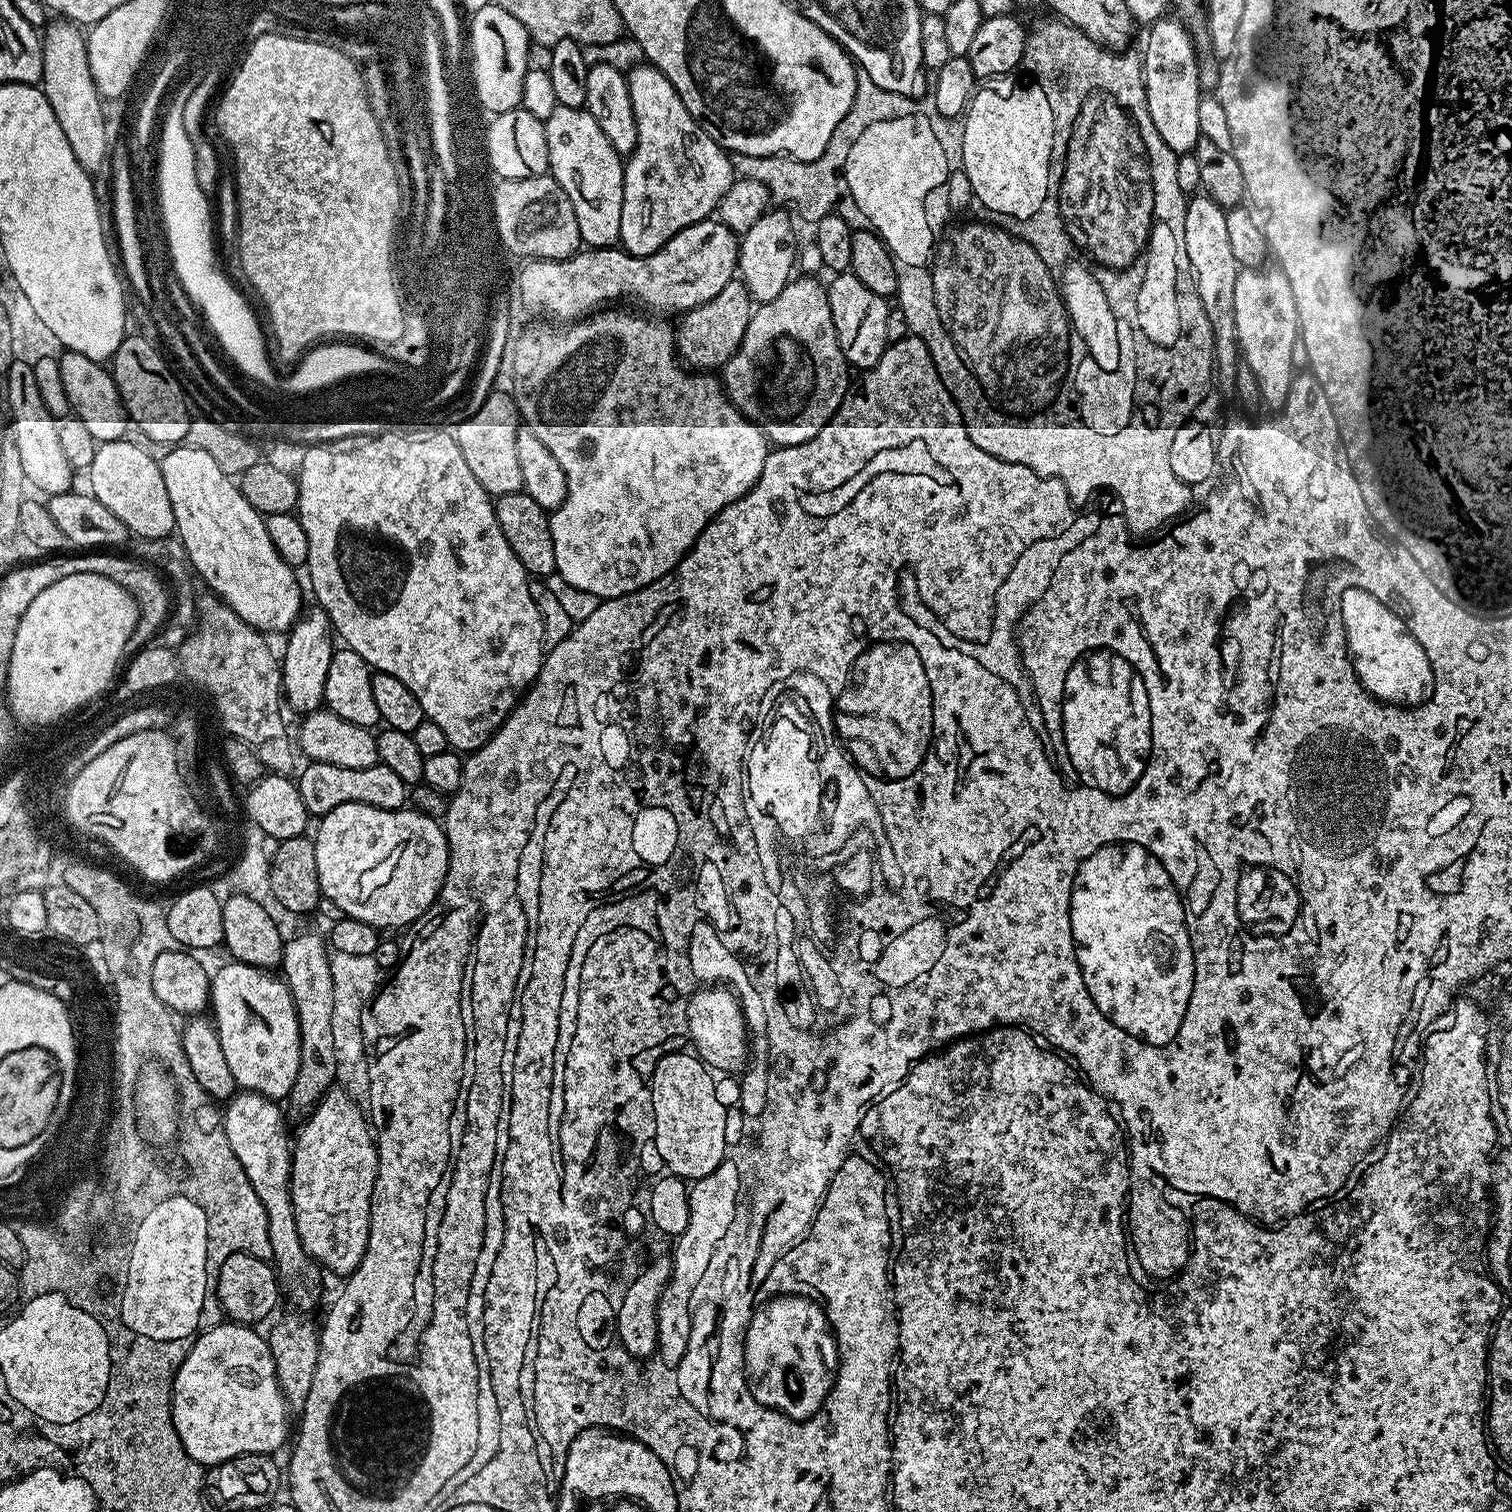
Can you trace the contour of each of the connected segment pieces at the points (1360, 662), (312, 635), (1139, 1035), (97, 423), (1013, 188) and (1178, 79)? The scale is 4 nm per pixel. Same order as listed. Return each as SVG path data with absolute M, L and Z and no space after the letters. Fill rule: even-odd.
M1346 582L1336 596L1336 613L1339 616L1339 629L1347 636L1348 655L1355 666L1355 674L1366 690L1366 696L1374 702L1398 704L1402 709L1418 710L1424 701L1434 694L1434 674L1430 658L1422 650L1419 639L1412 639L1404 633L1409 627L1408 619L1399 610L1399 604L1384 597L1384 592L1374 590L1367 582Z
M312 606L309 612L307 609L287 633L287 651L282 656L282 671L284 673L283 699L289 709L292 707L294 711L300 712L299 714L307 714L317 711L324 704L326 670L330 670L334 651L333 636L328 616L319 606Z
M1117 842L1108 844L1105 848L1099 848L1094 854L1084 857L1082 863L1077 867L1076 877L1072 879L1070 892L1071 895L1069 895L1066 905L1069 929L1080 924L1080 920L1084 920L1084 928L1080 928L1080 932L1084 932L1084 936L1092 936L1092 940L1096 940L1096 944L1100 944L1100 940L1104 940L1104 944L1120 944L1120 972L1112 972L1112 968L1108 968L1108 972L1100 972L1100 968L1088 968L1088 960L1083 960L1078 965L1082 970L1084 990L1090 994L1094 1007L1100 1011L1101 1017L1107 1023L1114 1025L1119 1031L1125 1032L1127 1036L1142 1040L1149 1046L1171 1044L1176 1039L1176 1035L1172 1032L1172 1016L1176 1016L1176 1020L1182 1020L1188 1009L1192 987L1196 985L1196 958L1192 951L1192 939L1188 936L1186 905L1174 886L1172 873L1166 870L1166 866L1156 857L1153 849L1143 848L1131 842Z
M64 350L58 359L66 398L70 398L72 412L84 423L86 430L90 430L98 442L125 439L129 435L128 428L130 432L130 421L116 383L112 381L111 371L101 361L86 358L86 354Z
M1009 74L1004 76L1004 82L994 84L994 88L984 86L977 89L963 120L962 164L975 196L988 209L1003 214L1002 218L1011 222L1020 223L1028 220L1028 216L1056 216L1054 190L1058 172L1048 170L1051 121L1048 103L1042 92L1030 85L1023 85L1017 77Z
M1164 16L1149 27L1146 50L1142 52L1147 119L1175 153L1187 155L1201 138L1198 124L1198 106L1202 97L1201 67L1192 36L1179 19L1172 18Z

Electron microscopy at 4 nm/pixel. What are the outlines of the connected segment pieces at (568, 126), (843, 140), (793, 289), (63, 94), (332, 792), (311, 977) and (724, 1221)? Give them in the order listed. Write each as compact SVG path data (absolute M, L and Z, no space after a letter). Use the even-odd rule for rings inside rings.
M557 104L550 118L544 121L544 129L550 175L566 190L566 198L574 206L581 241L590 248L619 245L625 166L621 153L614 150L610 138L602 134L602 126L583 107Z
M857 67L855 98L851 104L851 110L846 114L846 118L835 127L830 136L830 142L827 143L826 150L820 158L815 159L814 162L805 163L804 160L796 160L783 154L758 157L733 153L731 155L733 171L743 179L762 182L768 188L768 193L775 203L776 201L784 204L791 203L796 207L801 218L809 224L815 224L835 209L836 214L848 224L859 225L858 222L865 221L864 215L858 210L853 196L847 193L845 178L840 173L838 160L836 164L836 156L839 150L840 153L847 151L847 148L856 140L856 134L867 126L890 118L911 116L917 111L916 106L915 99L884 90L879 81L871 79L867 67Z
M798 276L789 279L778 298L759 305L753 311L738 350L722 369L722 383L729 400L749 422L758 425L776 446L805 444L814 438L840 409L840 403L850 387L850 365L844 359L842 346L838 346L828 289L812 276Z
M49 23L42 36L42 53L44 52L44 60L42 56L42 72L44 68L42 87L54 114L58 118L58 122L62 126L62 134L66 134L66 142L70 142L70 150L74 150L74 158L78 158L78 162L84 168L93 170L110 160L110 155L108 155L108 136L110 136L110 132L109 129L105 128L102 118L102 106L100 105L102 97L97 92L94 86L94 78L90 74L85 33L71 23L59 23Z
M315 762L305 763L298 776L300 793L302 794L302 802L306 806L309 817L319 818L327 814L330 810L334 810L343 804L369 804L375 808L385 808L386 810L394 810L395 808L405 807L406 801L410 796L409 785L402 782L402 778L398 778L398 774L394 774L394 770L390 770L390 766L377 762L369 768L347 768L346 766L334 766L333 764L317 764Z
M297 931L285 943L282 961L282 979L288 985L289 992L293 996L294 1006L297 1010L298 1034L301 1044L301 1062L298 1065L297 1078L294 1080L290 1103L297 1108L301 1114L307 1113L316 1107L316 1103L324 1097L324 1093L337 1083L334 1060L333 1029L330 1022L333 1021L334 978L331 977L330 948L323 935L316 932Z
M726 1158L706 1178L691 1181L689 1190L686 1192L688 1202L688 1225L686 1230L681 1232L675 1241L676 1253L670 1256L670 1273L668 1284L665 1290L672 1292L672 1300L680 1304L680 1308L672 1308L672 1312L684 1312L684 1316L692 1316L694 1302L692 1295L697 1295L702 1274L705 1273L706 1266L709 1265L710 1258L714 1255L714 1246L719 1239L725 1235L726 1230L735 1220L736 1205L733 1200L739 1193L738 1166L735 1160Z

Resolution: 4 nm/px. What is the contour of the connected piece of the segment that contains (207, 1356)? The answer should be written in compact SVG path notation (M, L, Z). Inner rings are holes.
M221 1322L215 1328L201 1332L172 1379L171 1397L174 1430L178 1430L186 1454L201 1466L221 1464L251 1452L276 1454L288 1434L290 1411L276 1377L270 1346L255 1327L247 1324Z

